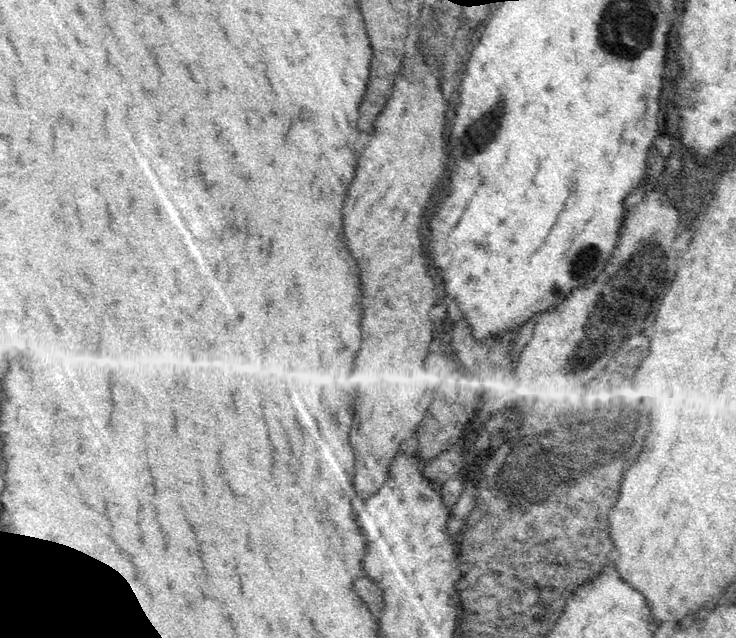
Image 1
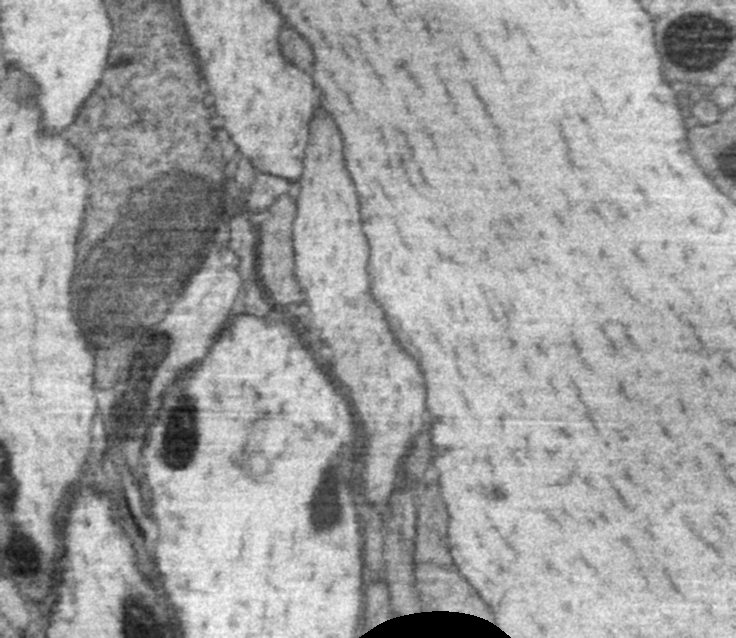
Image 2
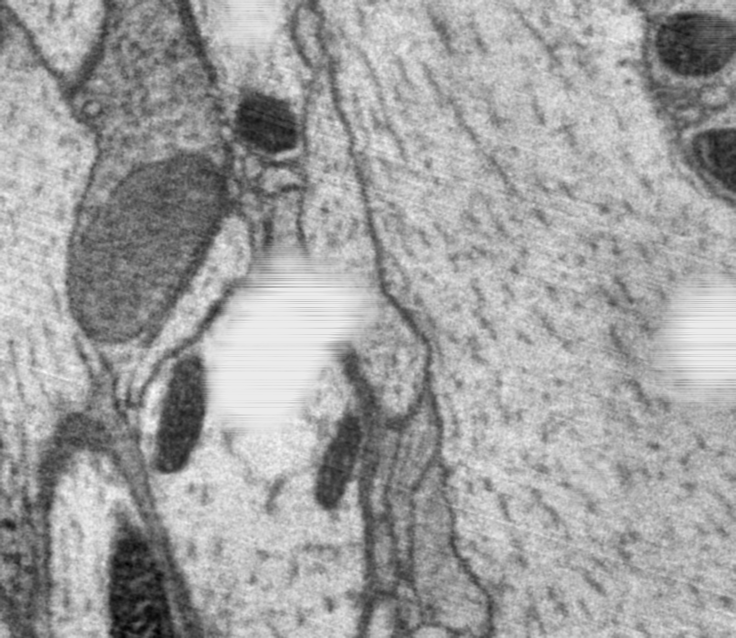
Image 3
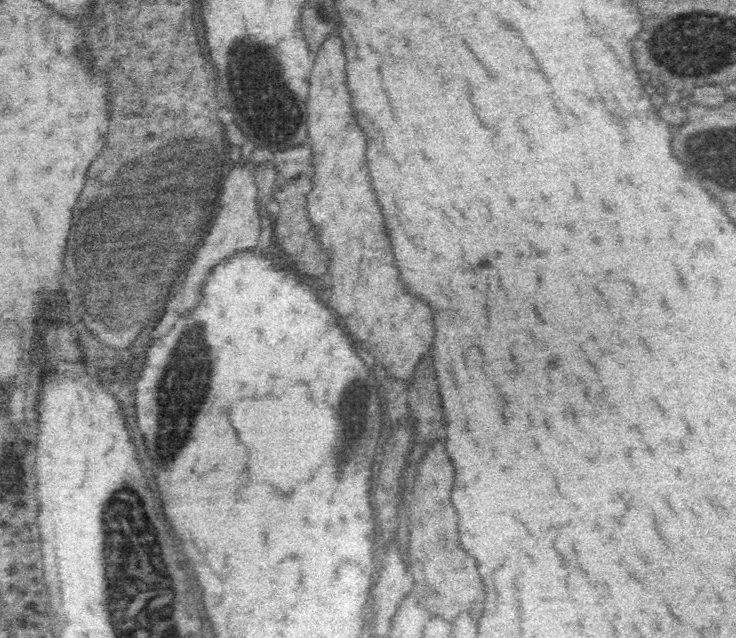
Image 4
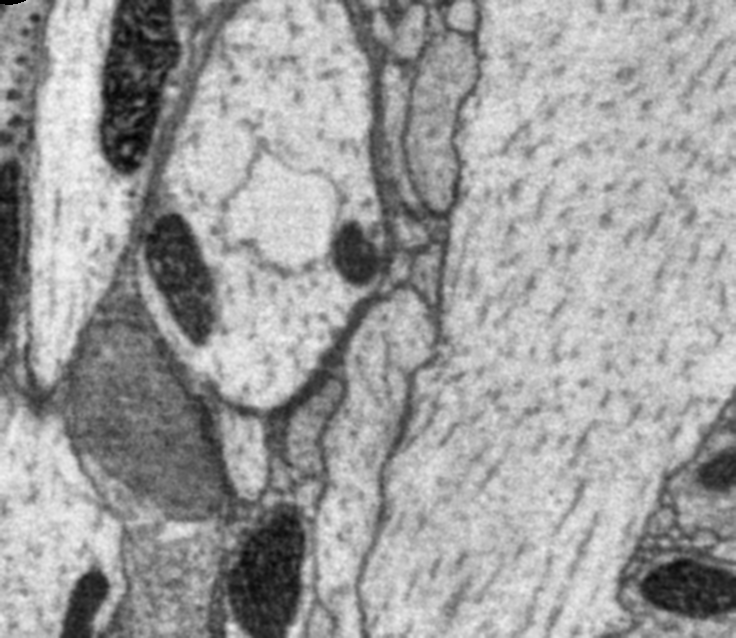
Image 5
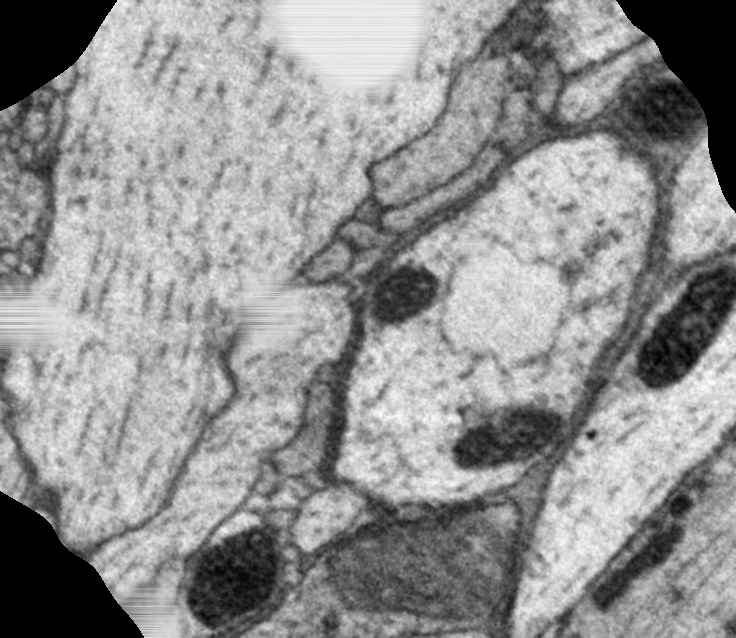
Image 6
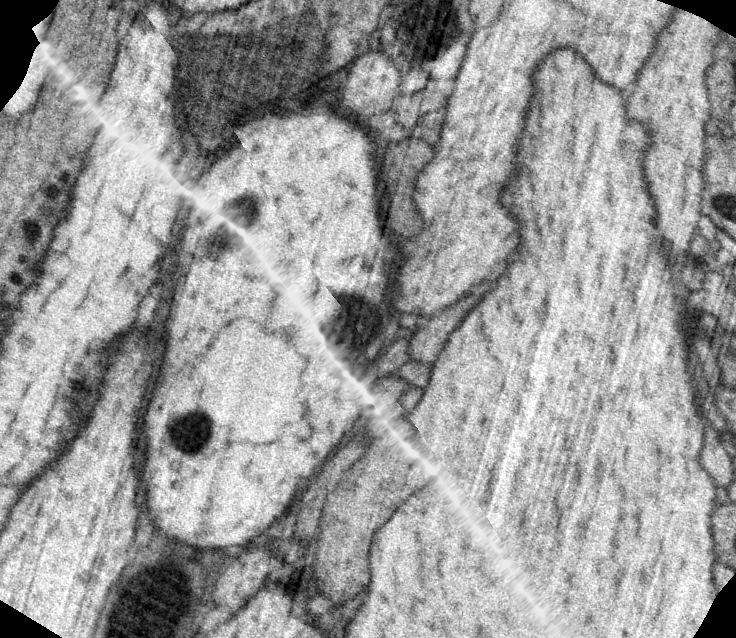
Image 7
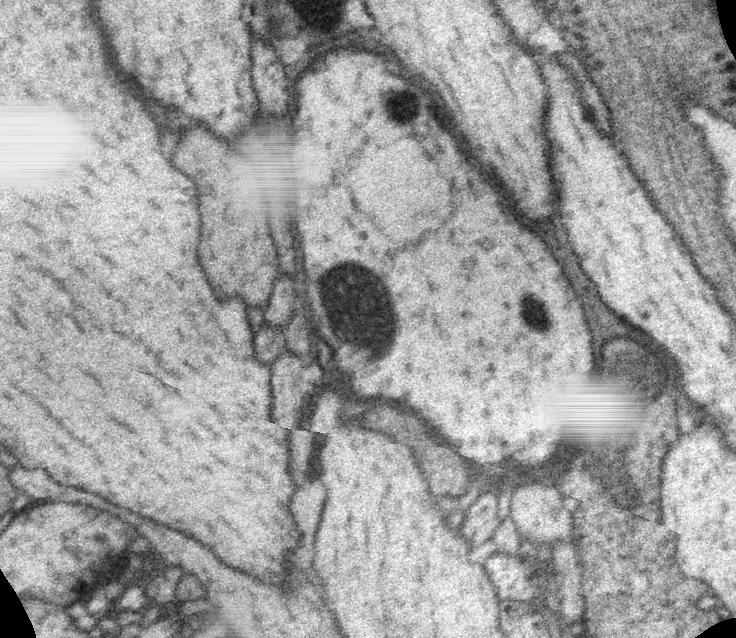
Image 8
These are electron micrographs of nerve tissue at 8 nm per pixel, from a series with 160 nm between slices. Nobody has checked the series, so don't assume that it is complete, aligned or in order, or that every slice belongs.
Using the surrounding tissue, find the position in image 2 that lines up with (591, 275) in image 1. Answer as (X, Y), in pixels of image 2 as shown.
(167, 438)

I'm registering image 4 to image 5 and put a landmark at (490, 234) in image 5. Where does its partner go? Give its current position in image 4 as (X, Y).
(492, 402)

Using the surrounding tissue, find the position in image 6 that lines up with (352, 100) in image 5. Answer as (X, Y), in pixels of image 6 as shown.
(536, 178)

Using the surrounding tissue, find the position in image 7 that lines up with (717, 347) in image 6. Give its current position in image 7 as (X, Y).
(33, 396)

